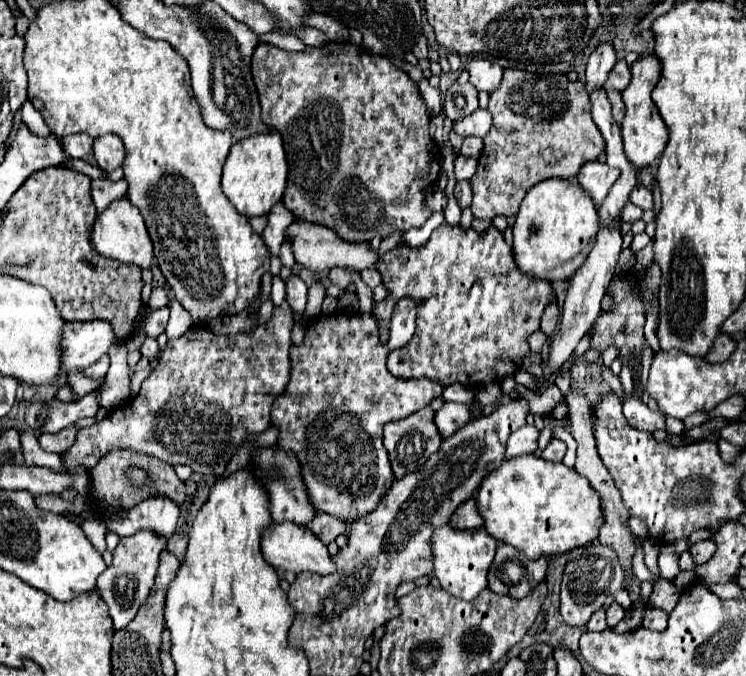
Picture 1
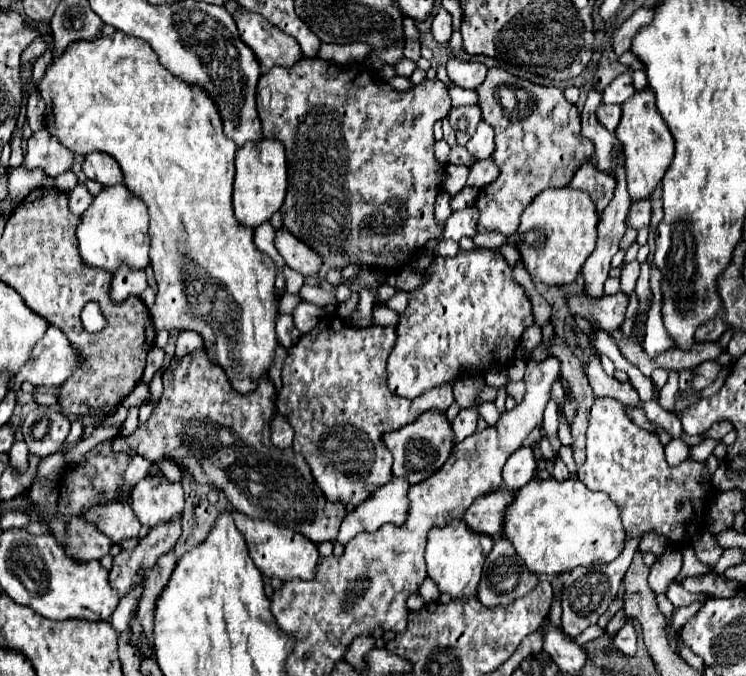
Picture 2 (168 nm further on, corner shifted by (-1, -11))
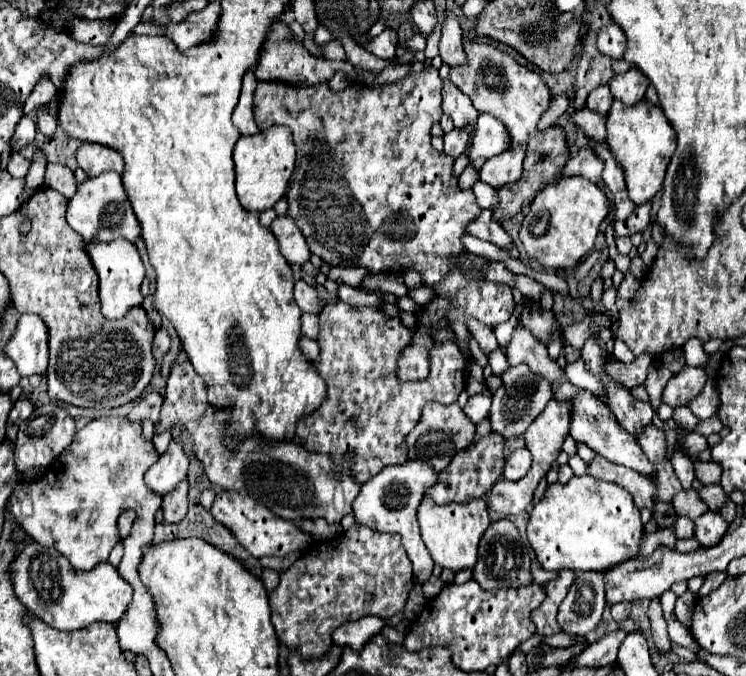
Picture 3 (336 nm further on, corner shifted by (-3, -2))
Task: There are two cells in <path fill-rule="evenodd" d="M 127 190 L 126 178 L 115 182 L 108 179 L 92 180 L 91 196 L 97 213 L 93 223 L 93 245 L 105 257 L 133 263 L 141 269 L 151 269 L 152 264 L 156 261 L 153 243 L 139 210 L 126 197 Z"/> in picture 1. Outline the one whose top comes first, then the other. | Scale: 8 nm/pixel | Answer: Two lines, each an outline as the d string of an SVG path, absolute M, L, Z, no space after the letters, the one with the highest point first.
M121 178L115 182L108 179L92 180L91 196L96 207L96 213L102 214L112 202L126 198L127 190L126 178Z
M127 197L112 202L102 214L96 215L93 223L92 241L96 250L103 256L136 264L141 269L151 269L152 264L156 261L153 243L144 219Z

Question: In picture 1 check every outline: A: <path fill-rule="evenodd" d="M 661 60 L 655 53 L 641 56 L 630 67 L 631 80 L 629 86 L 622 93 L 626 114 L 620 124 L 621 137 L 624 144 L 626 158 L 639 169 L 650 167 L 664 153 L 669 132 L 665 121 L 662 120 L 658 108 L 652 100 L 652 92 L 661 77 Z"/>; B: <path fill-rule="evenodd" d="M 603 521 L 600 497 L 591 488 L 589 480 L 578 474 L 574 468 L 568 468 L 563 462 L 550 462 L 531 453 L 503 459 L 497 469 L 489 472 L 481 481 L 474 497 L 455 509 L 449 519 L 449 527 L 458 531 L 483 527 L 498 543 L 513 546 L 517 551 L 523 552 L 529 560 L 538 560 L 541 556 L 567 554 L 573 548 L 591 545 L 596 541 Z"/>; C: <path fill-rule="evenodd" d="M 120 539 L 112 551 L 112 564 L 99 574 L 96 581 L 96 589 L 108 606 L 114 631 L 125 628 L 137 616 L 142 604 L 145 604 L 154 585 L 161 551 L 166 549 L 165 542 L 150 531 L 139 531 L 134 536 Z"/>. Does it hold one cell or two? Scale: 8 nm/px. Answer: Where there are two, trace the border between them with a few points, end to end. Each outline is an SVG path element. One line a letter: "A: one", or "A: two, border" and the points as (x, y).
A: one
B: two, border (474, 497), (478, 512), (483, 526)
C: one

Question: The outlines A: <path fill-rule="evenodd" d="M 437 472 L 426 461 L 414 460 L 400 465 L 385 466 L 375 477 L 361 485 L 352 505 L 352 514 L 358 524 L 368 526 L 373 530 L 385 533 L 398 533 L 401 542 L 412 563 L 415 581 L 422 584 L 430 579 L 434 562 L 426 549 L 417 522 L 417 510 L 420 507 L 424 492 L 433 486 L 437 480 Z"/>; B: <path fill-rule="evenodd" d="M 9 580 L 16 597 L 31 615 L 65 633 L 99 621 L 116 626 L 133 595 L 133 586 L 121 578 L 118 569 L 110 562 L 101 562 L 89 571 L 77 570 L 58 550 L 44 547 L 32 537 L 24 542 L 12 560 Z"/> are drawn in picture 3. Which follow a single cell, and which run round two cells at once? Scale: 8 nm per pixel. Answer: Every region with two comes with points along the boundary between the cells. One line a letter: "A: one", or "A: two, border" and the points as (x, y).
A: one
B: one

